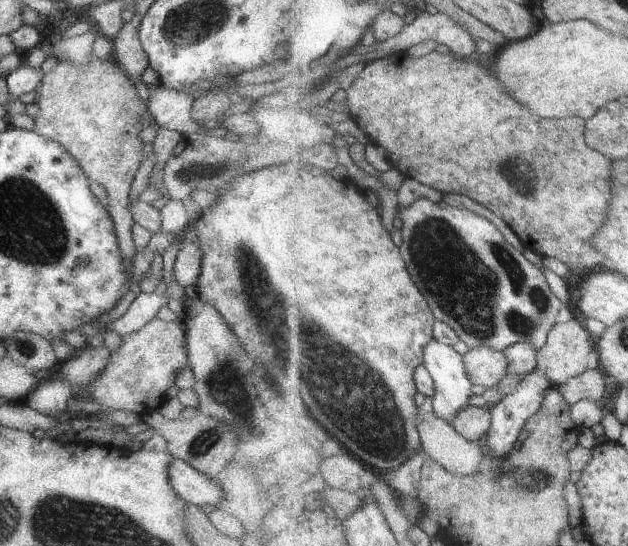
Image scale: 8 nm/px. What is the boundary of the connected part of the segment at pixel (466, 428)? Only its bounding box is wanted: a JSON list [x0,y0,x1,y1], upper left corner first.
[453,406,492,441]

